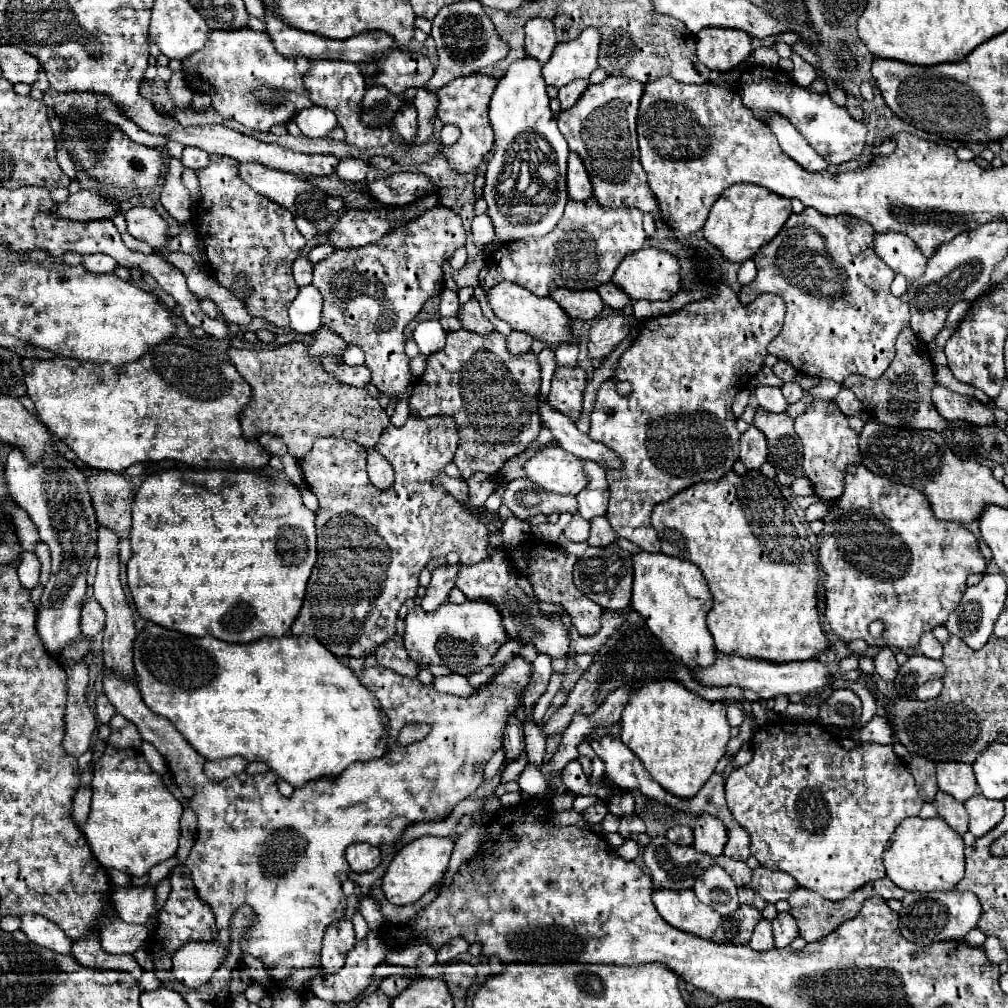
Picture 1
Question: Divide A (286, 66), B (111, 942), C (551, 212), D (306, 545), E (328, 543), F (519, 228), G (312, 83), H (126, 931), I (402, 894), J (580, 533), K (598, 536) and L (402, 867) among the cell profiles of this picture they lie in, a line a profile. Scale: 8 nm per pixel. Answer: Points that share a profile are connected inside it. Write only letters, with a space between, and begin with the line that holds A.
A
B H
C F
D
E
G
I L
J
K

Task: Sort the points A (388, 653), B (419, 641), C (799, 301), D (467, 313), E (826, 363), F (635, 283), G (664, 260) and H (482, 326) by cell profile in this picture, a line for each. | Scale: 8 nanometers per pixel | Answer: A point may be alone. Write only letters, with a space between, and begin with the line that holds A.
A
B
C E
D H
F G

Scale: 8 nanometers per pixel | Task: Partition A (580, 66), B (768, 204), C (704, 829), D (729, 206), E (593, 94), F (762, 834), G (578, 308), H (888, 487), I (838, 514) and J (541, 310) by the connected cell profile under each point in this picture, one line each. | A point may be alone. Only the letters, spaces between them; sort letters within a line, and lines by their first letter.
A
B D
C
E
F
G
H I
J

